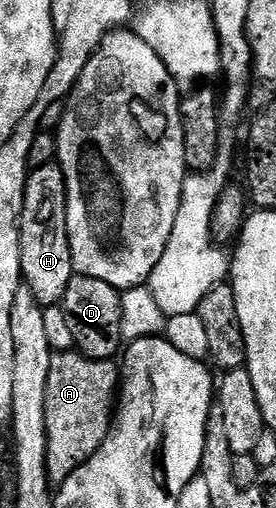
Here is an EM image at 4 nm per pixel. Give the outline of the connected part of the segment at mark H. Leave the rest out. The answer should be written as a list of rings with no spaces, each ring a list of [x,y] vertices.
[[[56,163],[36,166],[27,179],[21,216],[21,275],[24,284],[43,307],[61,305],[74,274],[67,231],[65,176]]]

